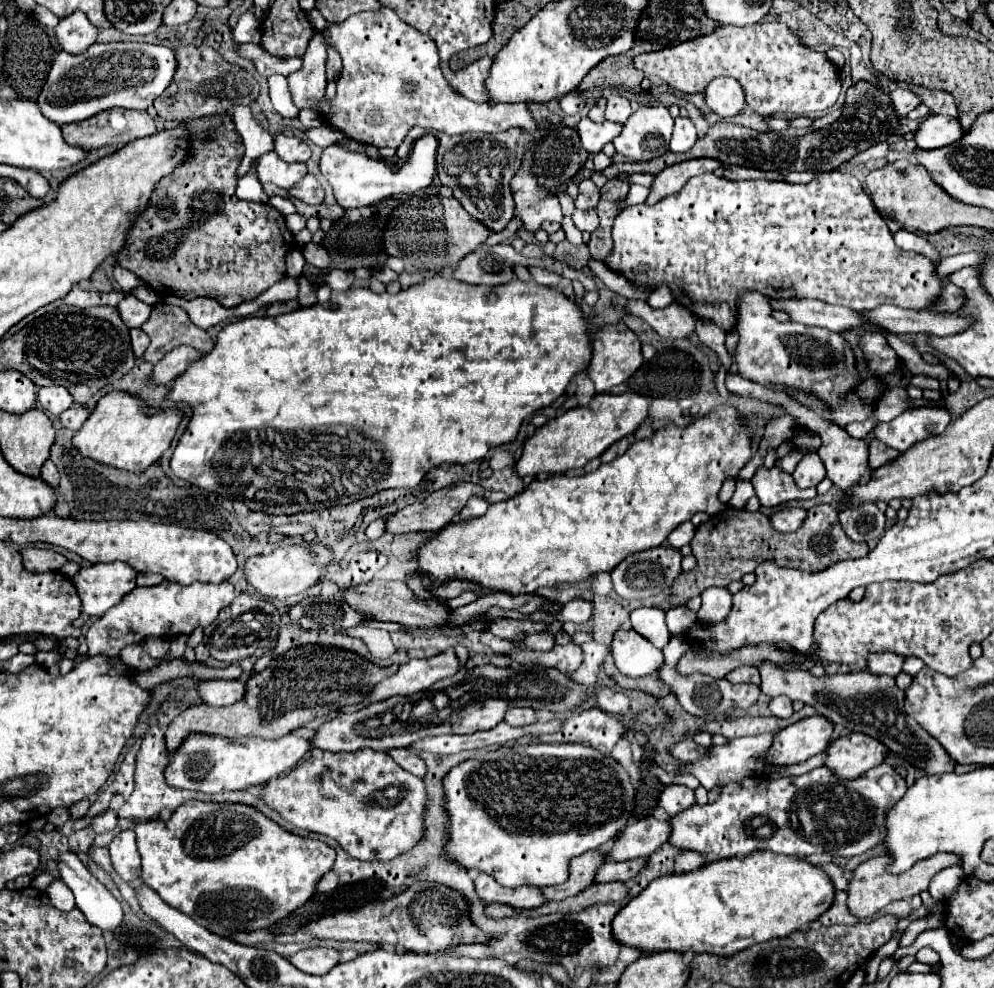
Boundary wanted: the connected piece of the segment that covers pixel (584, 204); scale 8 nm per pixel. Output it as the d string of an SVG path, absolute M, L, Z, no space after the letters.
M587 179L587 181L581 181L579 183L579 195L577 195L577 199L575 199L575 209L595 209L597 207L597 203L599 203L599 197L601 197L601 193L599 193L599 187L591 181L591 179Z

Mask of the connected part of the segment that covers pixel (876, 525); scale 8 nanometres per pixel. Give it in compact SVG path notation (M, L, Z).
M863 503L863 507L839 507L839 521L853 541L877 541L885 531L885 515L875 503Z

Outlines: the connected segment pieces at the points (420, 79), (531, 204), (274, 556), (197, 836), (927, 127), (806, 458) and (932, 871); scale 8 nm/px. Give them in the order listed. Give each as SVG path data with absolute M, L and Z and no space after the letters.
M381 7L377 11L363 11L353 17L349 17L345 23L341 23L341 57L343 57L343 73L337 81L337 95L327 101L323 95L325 91L317 89L317 85L301 85L301 69L297 73L291 73L287 77L289 81L289 93L293 97L293 105L297 109L313 109L323 119L333 125L335 129L343 131L353 141L361 141L365 145L377 145L377 147L399 147L407 131L415 125L423 127L429 133L447 133L447 135L459 135L459 133L501 133L511 127L525 129L527 133L533 133L533 139L539 139L537 133L537 121L533 119L527 103L475 103L469 99L463 99L449 81L443 77L439 67L439 55L433 39L419 33L417 29L403 23L395 11Z
M533 151L523 155L523 165L511 179L511 191L515 199L515 217L521 219L525 231L537 233L543 221L561 223L563 215L557 195L535 183L535 175L531 175L531 163Z
M299 543L299 545L279 545L269 555L255 555L249 557L245 563L247 581L263 595L263 597L291 597L301 595L315 587L323 573L333 565L333 549L327 545L313 545L313 543Z
M189 799L187 803L183 803L183 807L177 807L177 811L173 811L173 815L167 821L155 819L155 823L135 823L133 831L137 835L137 847L139 847L139 853L143 859L143 875L141 875L143 883L147 883L153 891L157 891L169 907L181 909L185 915L191 915L191 919L195 919L195 923L207 927L211 933L221 935L221 937L231 937L233 933L239 933L239 931L259 931L259 929L273 927L279 919L291 915L295 909L303 907L307 901L311 901L317 895L319 879L327 871L331 871L333 863L335 863L335 849L331 845L317 841L317 839L293 835L287 829L283 829L281 825L277 825L273 819L263 815L259 809L245 805L245 803L207 803L207 801Z
M929 115L915 129L915 143L921 149L937 149L959 141L963 129L955 117L949 115Z
M817 453L803 455L803 459L799 461L799 465L791 473L791 477L799 485L799 489L817 487L817 483L821 483L825 479L825 467L823 467L819 455Z
M939 853L939 855L933 855L929 859L923 859L919 863L915 863L911 869L899 873L899 875L891 875L887 871L887 855L879 855L879 857L871 857L867 859L865 863L861 863L857 869L855 869L855 877L853 881L849 883L849 911L861 919L865 917L873 917L877 911L881 911L887 903L891 901L897 901L897 899L911 899L913 895L919 895L921 891L927 891L931 879L947 869L947 867L955 867L955 865L961 865L961 859L959 855L951 855L951 853Z

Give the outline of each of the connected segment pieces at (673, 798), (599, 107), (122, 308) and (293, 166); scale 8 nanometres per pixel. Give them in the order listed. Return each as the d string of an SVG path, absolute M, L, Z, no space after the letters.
M669 785L663 789L663 793L659 797L659 805L667 811L669 817L675 817L679 811L689 809L693 803L695 803L693 789L685 787L685 785Z
M599 97L595 101L595 105L589 109L589 119L591 121L605 121L603 113L605 113L605 97Z
M125 295L125 299L117 305L119 309L119 315L123 319L123 323L133 329L133 327L141 327L145 323L145 319L149 317L151 313L151 305L135 299L133 295Z
M269 151L259 157L257 175L261 183L269 181L269 183L275 183L277 187L291 189L295 183L299 183L299 179L303 179L303 175L307 175L307 165L305 163L285 163L283 159L279 159L279 155Z

